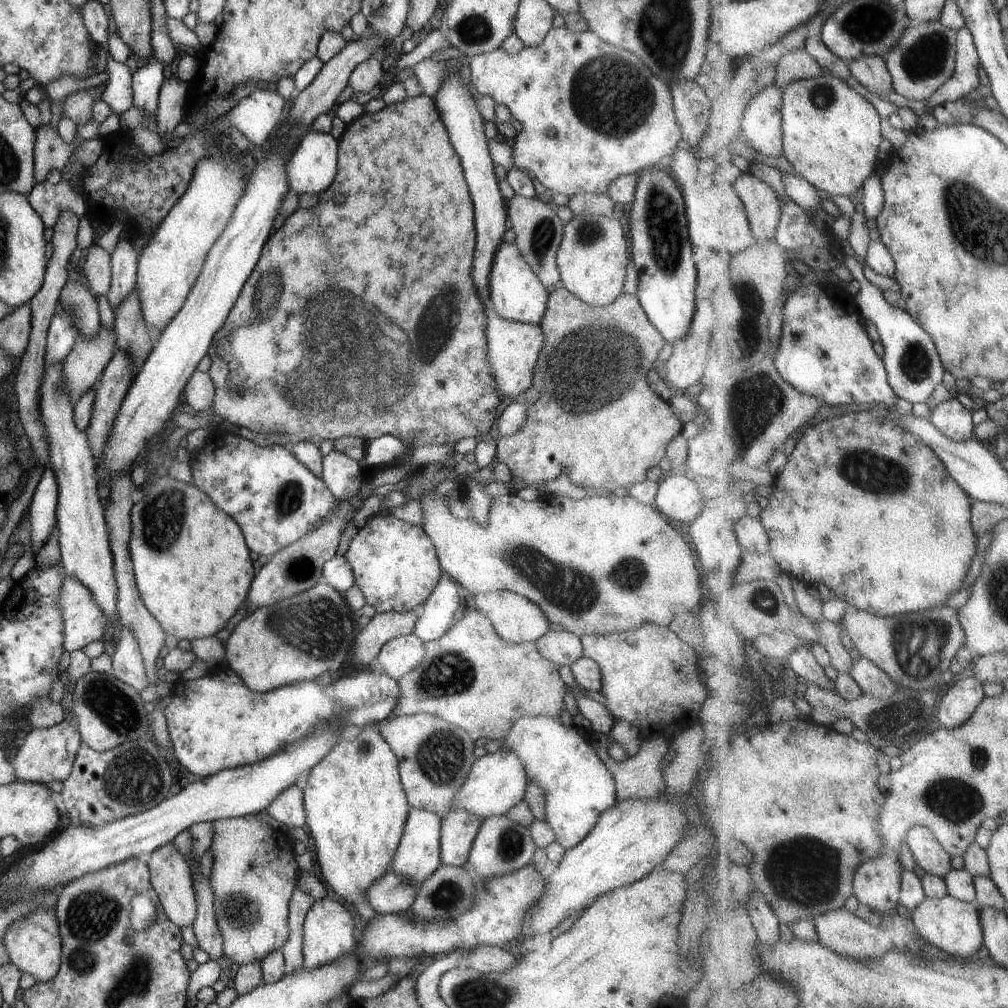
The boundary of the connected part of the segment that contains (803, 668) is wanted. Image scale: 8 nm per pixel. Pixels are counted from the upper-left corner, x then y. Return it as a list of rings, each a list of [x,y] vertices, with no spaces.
[[[799,646],[786,661],[785,666],[792,669],[795,679],[806,681],[808,685],[815,684],[829,692],[836,692],[835,682],[827,678],[825,668],[815,659],[810,648]]]

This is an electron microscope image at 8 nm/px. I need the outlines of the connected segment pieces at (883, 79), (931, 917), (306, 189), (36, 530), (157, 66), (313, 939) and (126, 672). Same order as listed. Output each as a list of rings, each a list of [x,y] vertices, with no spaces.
[[[881,55],[861,56],[848,62],[853,77],[870,93],[877,96],[893,92],[893,80]]]
[[[948,895],[946,898],[926,900],[915,912],[908,914],[917,933],[931,945],[960,959],[973,959],[984,946],[984,924],[981,923],[981,909],[974,903],[961,901]]]
[[[309,129],[287,164],[287,186],[293,193],[319,195],[331,182],[337,168],[338,141],[331,134]]]
[[[51,466],[45,468],[28,506],[29,546],[37,554],[51,535],[57,508],[57,480]]]
[[[149,60],[145,66],[137,68],[131,76],[133,106],[143,110],[147,116],[155,117],[158,93],[163,83],[163,67],[159,60]]]
[[[326,897],[314,900],[303,922],[302,956],[305,970],[319,968],[343,958],[345,954],[353,954],[353,950],[357,950],[357,938],[353,936],[353,929],[353,918],[339,902]]]
[[[120,626],[120,639],[117,650],[111,657],[110,675],[131,686],[137,693],[147,687],[145,670],[139,653],[139,644],[127,626]]]

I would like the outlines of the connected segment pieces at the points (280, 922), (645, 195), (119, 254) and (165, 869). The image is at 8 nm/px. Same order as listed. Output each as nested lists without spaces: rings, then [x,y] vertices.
[[[255,815],[215,820],[212,823],[213,839],[208,849],[213,852],[209,880],[213,888],[215,920],[222,937],[222,955],[238,966],[260,962],[267,954],[281,949],[287,942],[289,900],[295,890],[299,874],[294,862],[292,841],[288,839],[287,834],[263,824],[261,820],[255,818]]]
[[[665,164],[639,170],[631,210],[626,214],[631,237],[631,262],[637,271],[637,302],[665,343],[673,346],[691,326],[695,312],[696,272],[680,189]]]
[[[129,238],[117,240],[111,258],[111,284],[105,296],[111,312],[117,304],[136,288],[136,267],[138,251],[132,246]]]
[[[170,842],[155,848],[149,854],[149,862],[146,863],[150,875],[150,884],[158,896],[160,903],[160,912],[163,917],[166,917],[175,926],[190,927],[193,918],[196,916],[196,904],[193,894],[189,867],[185,858],[175,850],[175,846]]]

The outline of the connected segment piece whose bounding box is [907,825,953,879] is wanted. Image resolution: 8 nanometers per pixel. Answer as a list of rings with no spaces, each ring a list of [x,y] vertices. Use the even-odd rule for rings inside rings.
[[[920,825],[913,826],[913,829],[909,830],[907,843],[916,865],[925,873],[945,879],[945,876],[953,871],[952,857],[935,840],[929,828]]]

